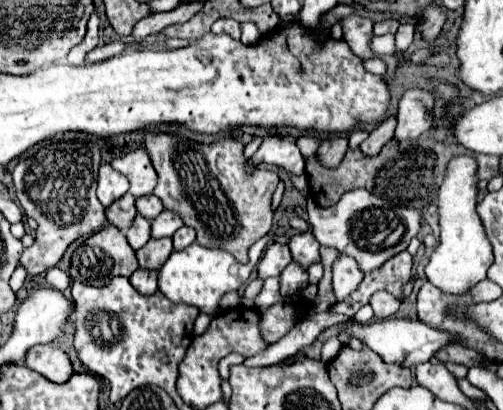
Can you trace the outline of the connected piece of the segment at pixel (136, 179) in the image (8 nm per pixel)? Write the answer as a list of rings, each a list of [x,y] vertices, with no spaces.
[[[132,149],[130,153],[114,159],[112,167],[130,181],[130,193],[134,197],[150,195],[158,183],[152,159],[144,149]]]

